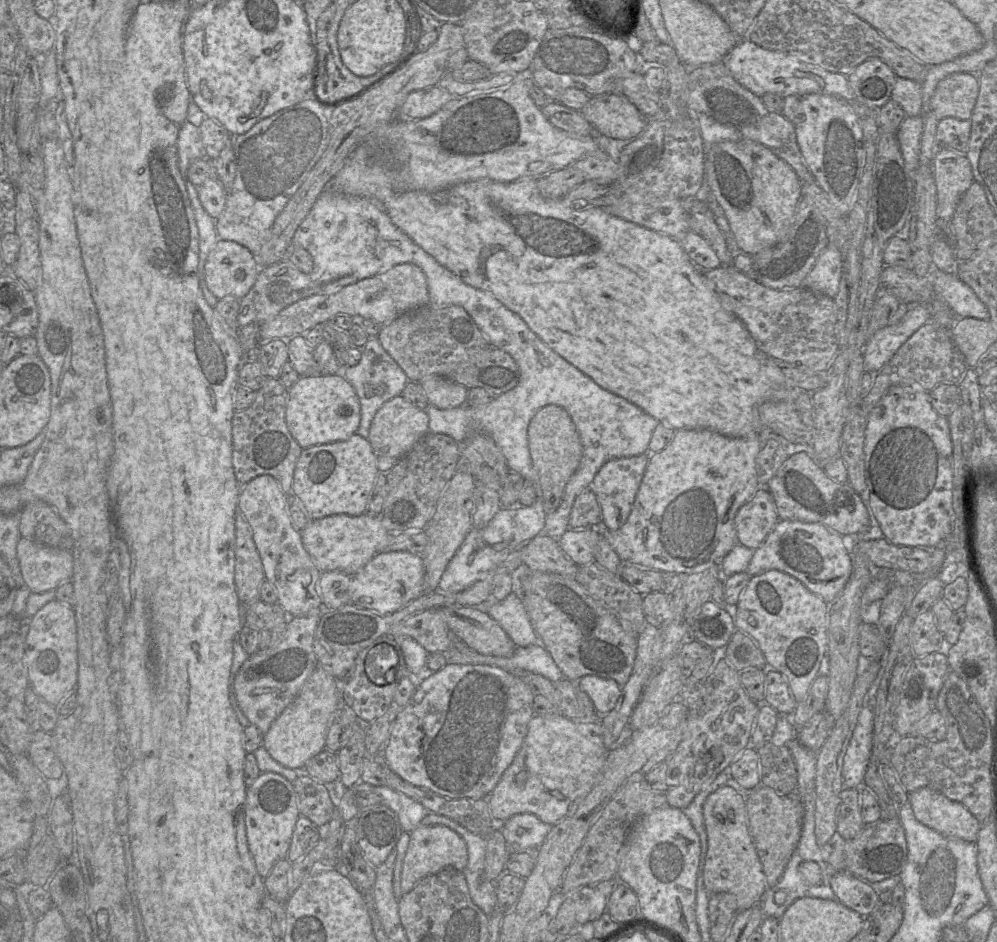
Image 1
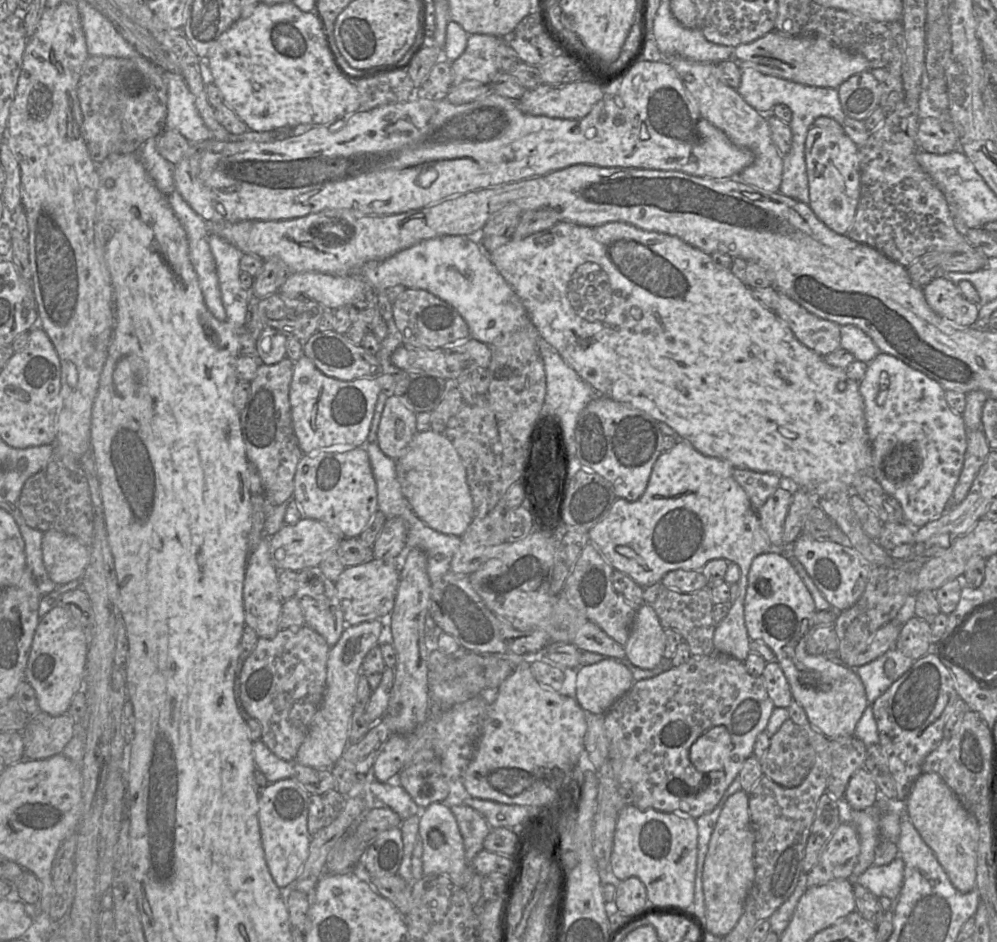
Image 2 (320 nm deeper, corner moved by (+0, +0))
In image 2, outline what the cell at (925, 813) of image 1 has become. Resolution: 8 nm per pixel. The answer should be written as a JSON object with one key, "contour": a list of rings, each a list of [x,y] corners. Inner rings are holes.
{"contour":[[[922,773],[904,803],[904,812],[931,848],[953,886],[962,893],[976,888],[979,824],[937,773]]]}

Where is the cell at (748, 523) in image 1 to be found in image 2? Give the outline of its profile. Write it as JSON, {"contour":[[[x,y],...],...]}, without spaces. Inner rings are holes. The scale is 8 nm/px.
{"contour":[[[778,487],[757,511],[761,527],[774,548],[780,548],[784,545],[782,539],[783,527],[791,502],[792,493],[782,487]]]}

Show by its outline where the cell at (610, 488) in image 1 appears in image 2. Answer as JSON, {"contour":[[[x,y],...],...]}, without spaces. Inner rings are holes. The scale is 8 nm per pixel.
{"contour":[[[607,396],[595,397],[580,413],[575,430],[576,456],[583,469],[611,483],[617,498],[637,501],[645,492],[652,468],[662,454],[663,434],[647,413]]]}

